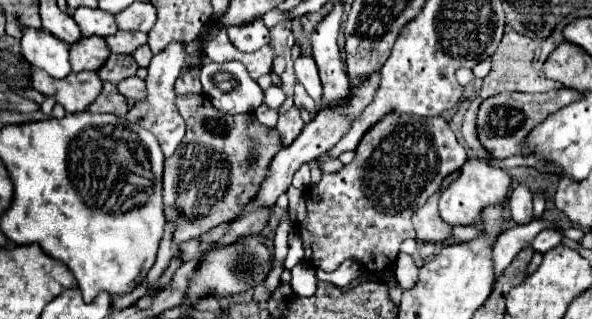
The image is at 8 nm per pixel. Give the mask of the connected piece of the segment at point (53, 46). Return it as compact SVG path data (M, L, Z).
M22 28L22 54L32 66L48 72L52 78L66 78L72 72L68 48L68 44L44 30Z

